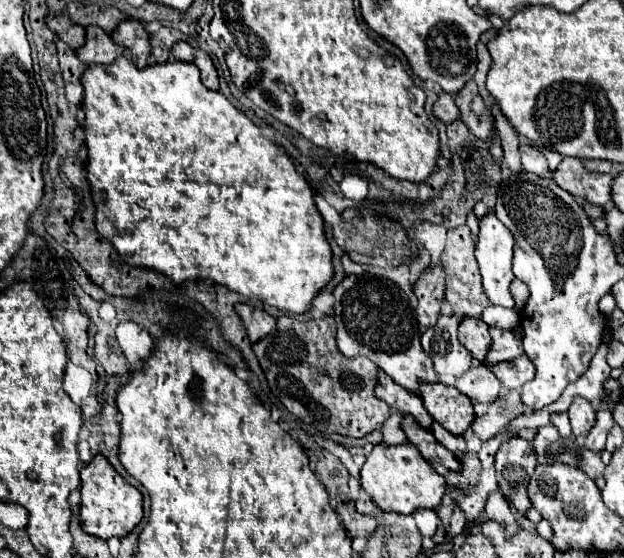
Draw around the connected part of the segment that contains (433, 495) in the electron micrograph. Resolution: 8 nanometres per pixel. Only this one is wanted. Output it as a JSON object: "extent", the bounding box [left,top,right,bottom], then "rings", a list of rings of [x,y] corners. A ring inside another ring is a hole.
{"extent":[360,444,446,514],"rings":[[[376,444],[360,470],[360,482],[382,510],[398,514],[412,514],[422,508],[438,508],[446,490],[446,478],[440,476],[410,444]]]}

